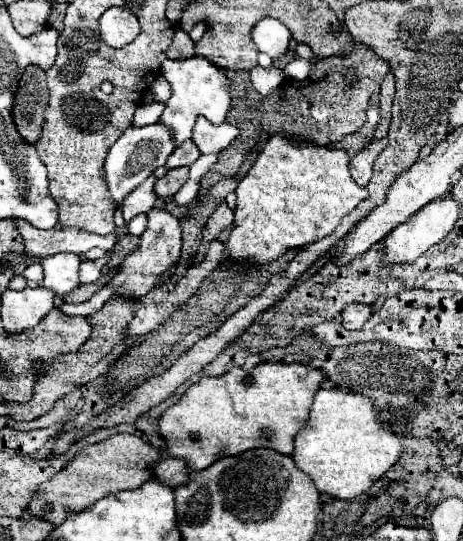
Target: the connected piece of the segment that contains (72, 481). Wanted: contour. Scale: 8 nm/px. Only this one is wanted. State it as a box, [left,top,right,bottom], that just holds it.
[27,433,159,525]

